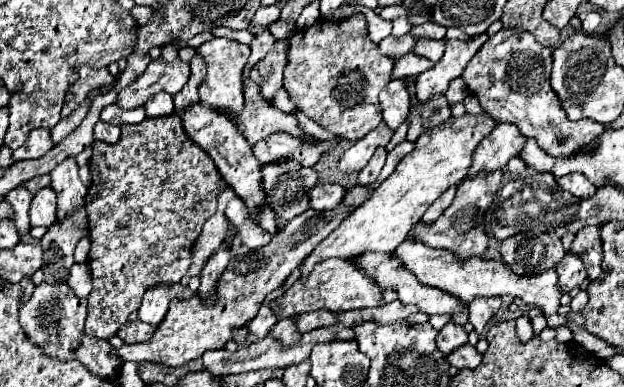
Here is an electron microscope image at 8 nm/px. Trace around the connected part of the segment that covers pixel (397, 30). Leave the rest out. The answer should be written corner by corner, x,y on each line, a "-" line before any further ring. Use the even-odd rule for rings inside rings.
398,17
392,21
392,32
391,35
395,38
399,38
411,30
411,26
408,23
406,17

